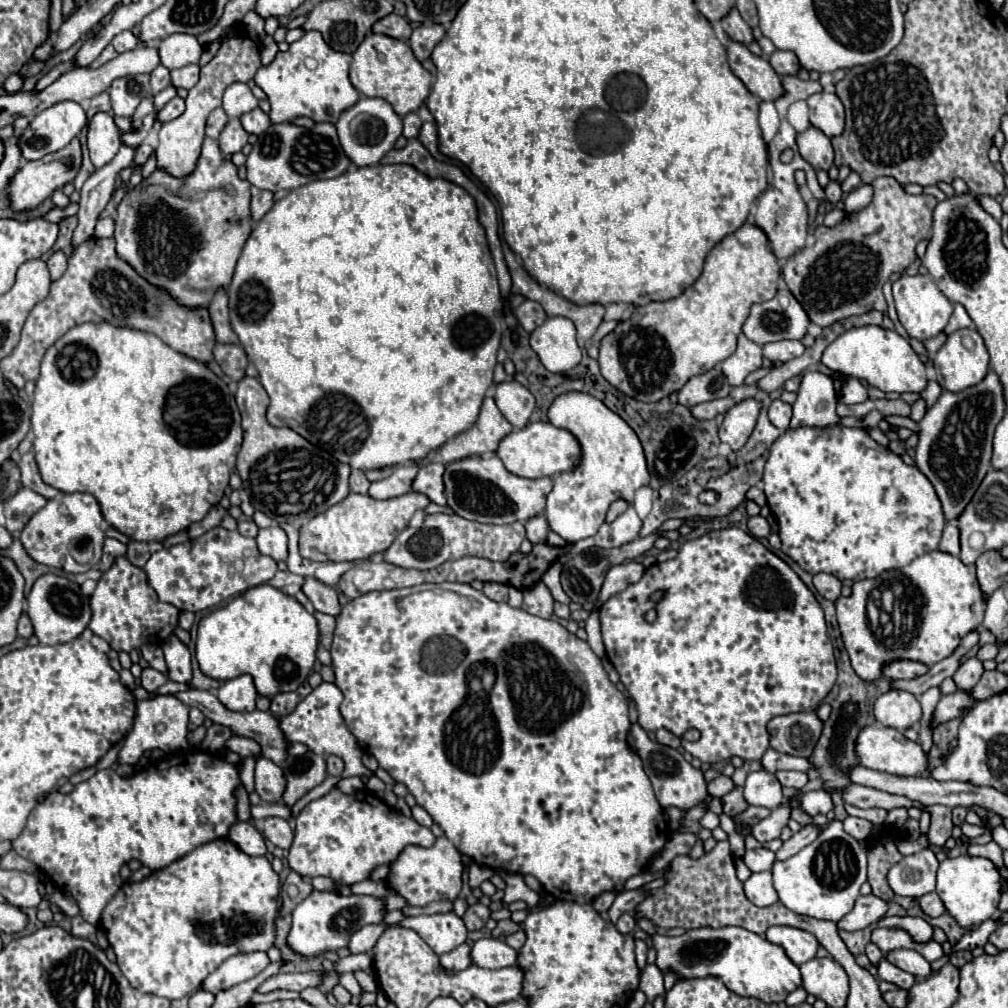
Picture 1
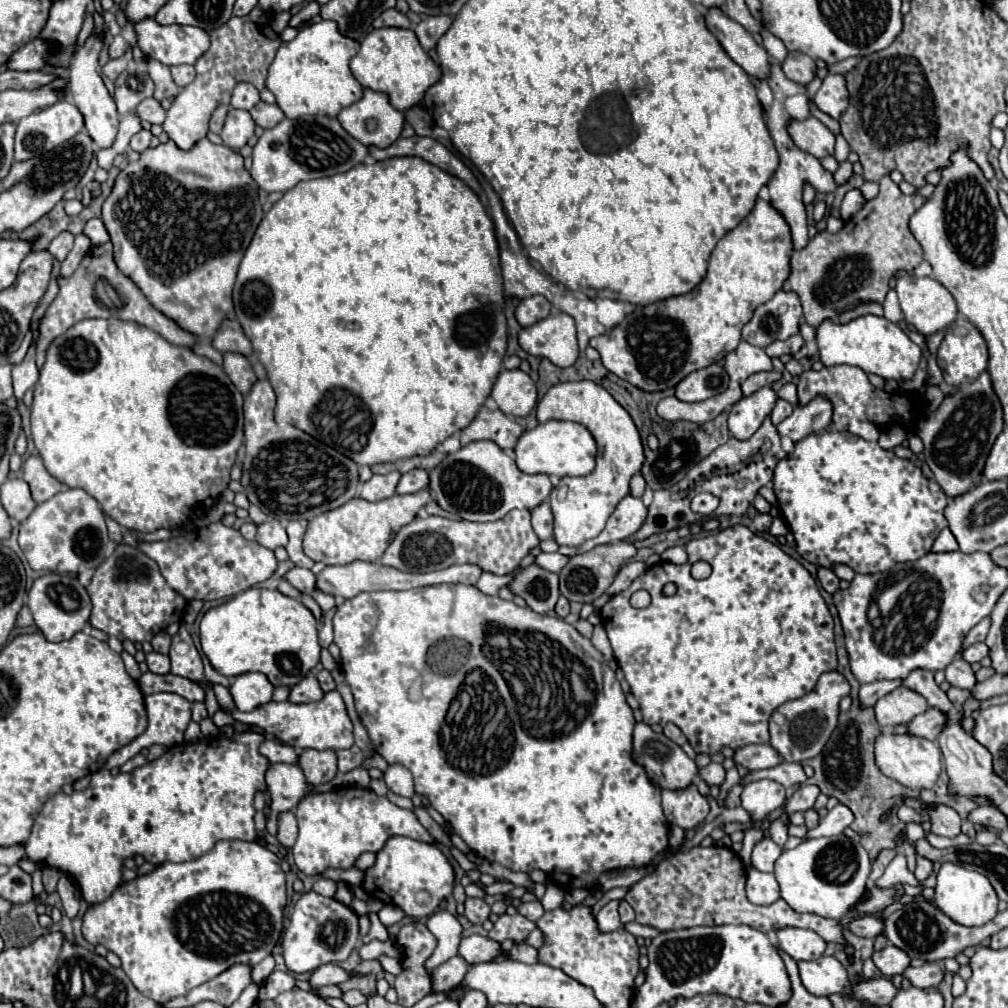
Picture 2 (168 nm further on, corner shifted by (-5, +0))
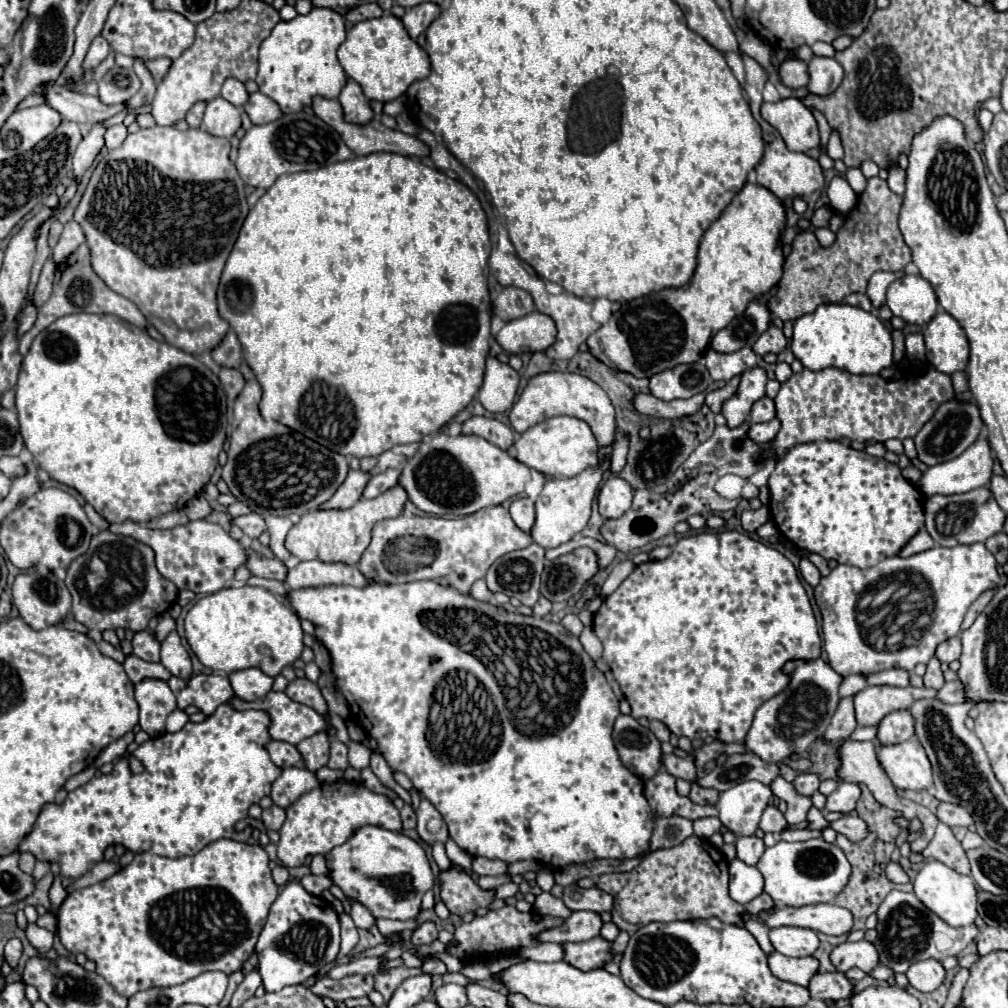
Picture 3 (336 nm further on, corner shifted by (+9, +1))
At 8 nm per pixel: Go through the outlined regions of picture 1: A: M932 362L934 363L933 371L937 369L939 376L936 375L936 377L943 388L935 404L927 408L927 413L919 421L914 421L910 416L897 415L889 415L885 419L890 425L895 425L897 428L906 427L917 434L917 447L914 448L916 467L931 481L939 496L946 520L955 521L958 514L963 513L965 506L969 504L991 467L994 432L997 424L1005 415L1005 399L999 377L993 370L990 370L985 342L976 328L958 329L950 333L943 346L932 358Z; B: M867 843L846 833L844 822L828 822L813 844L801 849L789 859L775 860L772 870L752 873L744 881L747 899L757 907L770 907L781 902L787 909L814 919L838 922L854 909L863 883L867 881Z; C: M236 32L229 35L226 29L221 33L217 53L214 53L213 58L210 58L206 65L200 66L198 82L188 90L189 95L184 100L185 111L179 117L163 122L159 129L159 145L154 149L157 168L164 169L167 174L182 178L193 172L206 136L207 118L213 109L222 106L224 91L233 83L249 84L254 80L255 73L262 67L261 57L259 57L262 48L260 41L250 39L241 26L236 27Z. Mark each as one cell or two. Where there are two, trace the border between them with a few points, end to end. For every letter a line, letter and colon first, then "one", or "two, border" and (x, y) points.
A: two, border (990, 370), (980, 381), (961, 390), (951, 392), (943, 389)
B: two, border (772, 870), (772, 886), (776, 890), (778, 901)
C: one

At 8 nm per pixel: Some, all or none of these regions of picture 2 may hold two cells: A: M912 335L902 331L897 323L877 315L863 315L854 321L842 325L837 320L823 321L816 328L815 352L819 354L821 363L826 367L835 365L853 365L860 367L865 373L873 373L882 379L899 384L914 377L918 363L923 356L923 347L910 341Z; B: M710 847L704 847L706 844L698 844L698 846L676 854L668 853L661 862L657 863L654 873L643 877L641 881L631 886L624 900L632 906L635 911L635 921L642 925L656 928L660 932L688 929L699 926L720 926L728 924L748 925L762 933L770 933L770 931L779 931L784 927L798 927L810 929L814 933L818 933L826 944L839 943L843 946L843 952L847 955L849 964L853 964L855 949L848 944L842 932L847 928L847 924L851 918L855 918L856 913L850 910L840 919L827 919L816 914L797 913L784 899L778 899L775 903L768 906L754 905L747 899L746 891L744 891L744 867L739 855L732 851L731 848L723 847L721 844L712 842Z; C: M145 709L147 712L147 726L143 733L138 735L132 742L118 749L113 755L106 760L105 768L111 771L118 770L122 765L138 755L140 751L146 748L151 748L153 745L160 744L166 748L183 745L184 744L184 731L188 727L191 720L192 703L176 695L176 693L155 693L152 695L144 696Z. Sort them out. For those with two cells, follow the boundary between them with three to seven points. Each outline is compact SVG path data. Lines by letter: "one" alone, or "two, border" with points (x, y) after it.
A: one
B: one
C: one

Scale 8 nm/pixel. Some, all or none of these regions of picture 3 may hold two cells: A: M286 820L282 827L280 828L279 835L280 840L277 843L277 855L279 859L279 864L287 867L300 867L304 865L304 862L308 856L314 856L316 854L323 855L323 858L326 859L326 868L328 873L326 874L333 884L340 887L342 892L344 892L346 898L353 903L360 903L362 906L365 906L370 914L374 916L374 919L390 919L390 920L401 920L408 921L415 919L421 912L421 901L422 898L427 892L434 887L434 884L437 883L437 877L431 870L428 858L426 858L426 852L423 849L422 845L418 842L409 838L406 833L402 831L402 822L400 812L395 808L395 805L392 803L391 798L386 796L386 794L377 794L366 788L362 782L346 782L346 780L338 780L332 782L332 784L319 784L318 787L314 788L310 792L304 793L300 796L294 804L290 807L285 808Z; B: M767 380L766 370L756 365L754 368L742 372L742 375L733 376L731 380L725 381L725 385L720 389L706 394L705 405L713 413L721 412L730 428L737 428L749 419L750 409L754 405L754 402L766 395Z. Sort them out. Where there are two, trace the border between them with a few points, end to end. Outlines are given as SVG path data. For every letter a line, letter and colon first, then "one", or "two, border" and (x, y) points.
A: two, border (401, 830), (387, 829), (379, 825), (366, 823), (358, 827), (342, 843), (322, 854)
B: two, border (740, 375), (735, 391), (722, 404), (721, 411)

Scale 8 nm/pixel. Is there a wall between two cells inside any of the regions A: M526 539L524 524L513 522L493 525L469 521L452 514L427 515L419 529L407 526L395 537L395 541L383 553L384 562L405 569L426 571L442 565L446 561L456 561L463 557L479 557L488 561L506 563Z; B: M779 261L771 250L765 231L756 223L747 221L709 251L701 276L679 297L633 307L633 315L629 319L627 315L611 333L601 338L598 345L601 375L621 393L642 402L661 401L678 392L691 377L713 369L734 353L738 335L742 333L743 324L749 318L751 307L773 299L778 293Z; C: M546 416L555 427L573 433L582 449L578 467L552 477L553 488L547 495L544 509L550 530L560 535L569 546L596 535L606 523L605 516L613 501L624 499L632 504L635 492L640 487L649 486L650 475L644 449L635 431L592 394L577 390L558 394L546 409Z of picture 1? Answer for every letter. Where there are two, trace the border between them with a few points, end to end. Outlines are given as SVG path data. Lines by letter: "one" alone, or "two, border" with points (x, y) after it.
A: one
B: one
C: one

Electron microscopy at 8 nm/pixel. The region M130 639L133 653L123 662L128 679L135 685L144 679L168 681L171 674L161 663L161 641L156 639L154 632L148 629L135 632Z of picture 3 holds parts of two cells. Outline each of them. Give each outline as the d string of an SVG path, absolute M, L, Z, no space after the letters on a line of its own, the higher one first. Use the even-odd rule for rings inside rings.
M146 629L135 632L131 637L134 655L147 662L161 662L161 641L156 639L154 632Z
M134 653L126 656L123 662L123 667L128 679L135 685L144 679L168 681L168 679L171 678L170 672L161 662L147 662L147 660L138 658Z

